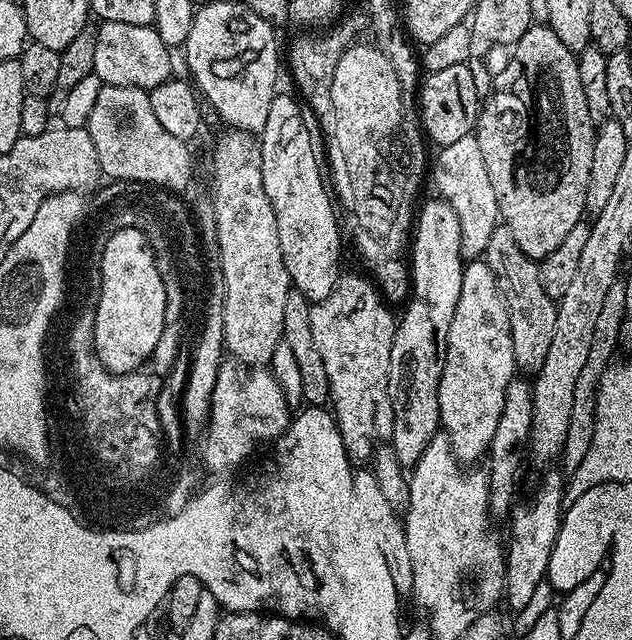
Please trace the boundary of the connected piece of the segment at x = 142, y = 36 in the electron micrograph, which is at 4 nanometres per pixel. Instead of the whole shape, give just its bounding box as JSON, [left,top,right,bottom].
[93,20,173,89]

